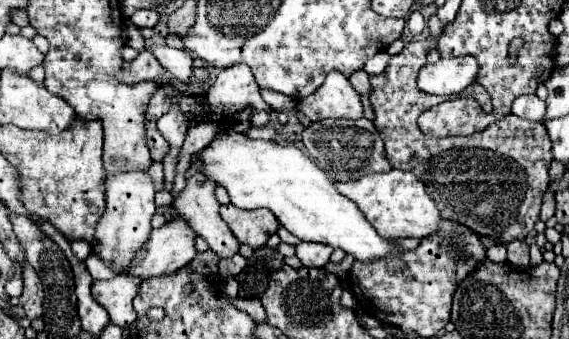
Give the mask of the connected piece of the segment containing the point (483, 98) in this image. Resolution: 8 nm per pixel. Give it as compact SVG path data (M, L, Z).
M472 83L470 87L466 87L460 95L464 95L464 97L474 97L480 105L482 105L482 109L484 109L484 113L492 113L492 103L490 103L490 95L488 95L488 91L482 87L482 85L478 85L478 83Z

